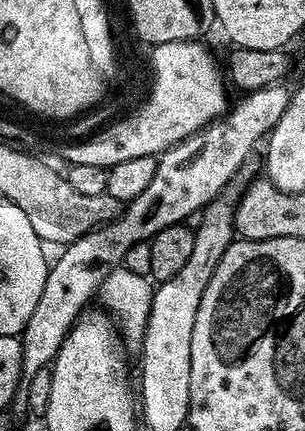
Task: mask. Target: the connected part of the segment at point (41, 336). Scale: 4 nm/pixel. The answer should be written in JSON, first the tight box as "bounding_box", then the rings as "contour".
{"bounding_box":[18,82,289,381],"contour":[[[283,82],[271,83],[268,87],[263,87],[257,91],[247,92],[240,100],[231,104],[230,110],[215,119],[212,123],[207,123],[200,131],[196,131],[190,137],[186,137],[178,145],[174,145],[156,161],[156,172],[154,181],[146,185],[146,190],[138,193],[131,203],[121,210],[117,219],[111,219],[109,223],[101,223],[90,233],[78,237],[74,242],[67,244],[64,251],[57,259],[51,260],[46,277],[46,285],[42,288],[42,297],[38,297],[38,305],[34,313],[30,313],[30,321],[26,321],[23,331],[18,338],[22,345],[22,373],[21,380],[27,381],[38,373],[38,369],[48,367],[52,360],[56,358],[58,349],[62,341],[70,333],[70,329],[75,325],[76,319],[81,311],[93,302],[94,296],[99,292],[100,285],[110,272],[116,267],[121,266],[124,255],[134,245],[146,243],[152,240],[162,229],[174,227],[188,221],[192,214],[203,212],[212,200],[220,196],[227,183],[235,180],[237,172],[249,160],[252,150],[256,147],[256,142],[263,140],[274,125],[278,125],[278,117],[286,113],[288,104],[289,88],[284,88]]]}

